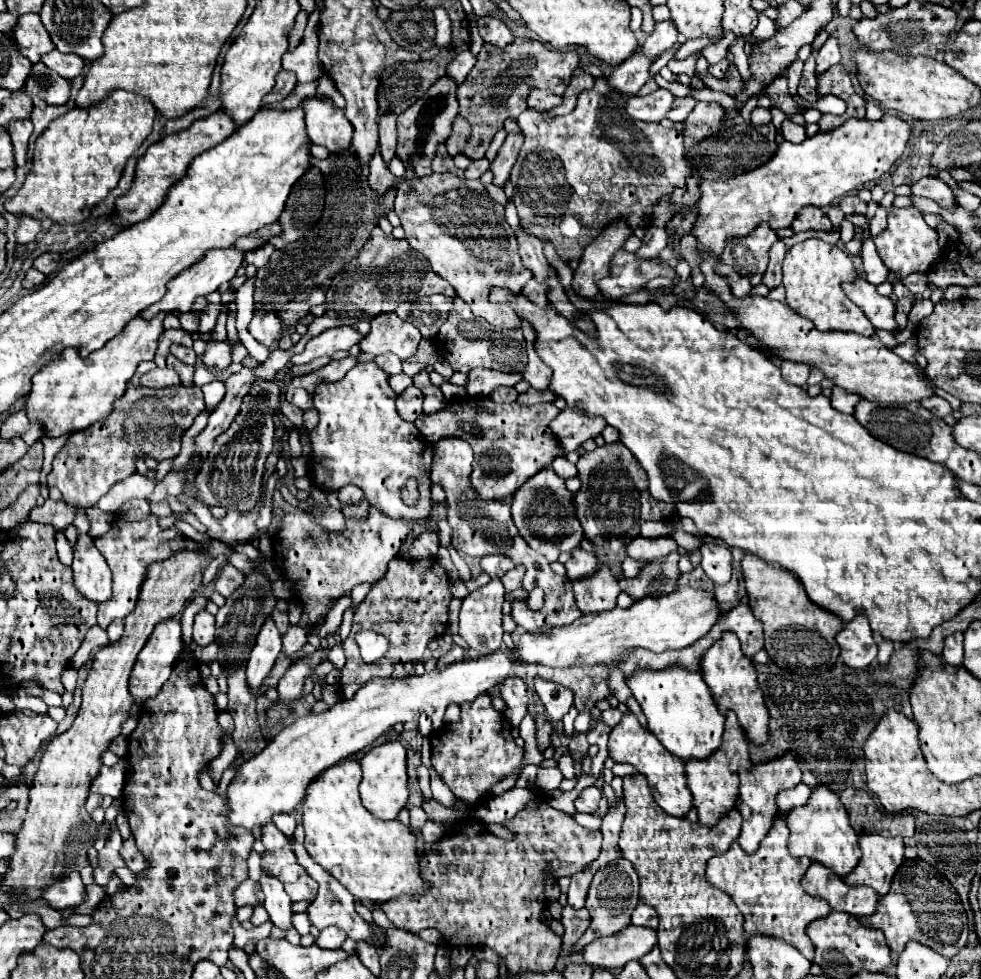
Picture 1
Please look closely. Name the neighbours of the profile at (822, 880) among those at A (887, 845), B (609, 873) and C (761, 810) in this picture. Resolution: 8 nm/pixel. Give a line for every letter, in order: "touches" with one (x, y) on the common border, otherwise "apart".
A: touches (862, 884)
B: apart
C: apart

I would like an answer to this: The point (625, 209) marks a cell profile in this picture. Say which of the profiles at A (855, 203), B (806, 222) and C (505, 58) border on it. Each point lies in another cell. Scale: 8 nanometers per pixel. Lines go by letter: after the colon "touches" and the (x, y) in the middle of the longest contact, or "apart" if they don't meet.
A: apart
B: apart
C: touches (521, 112)

